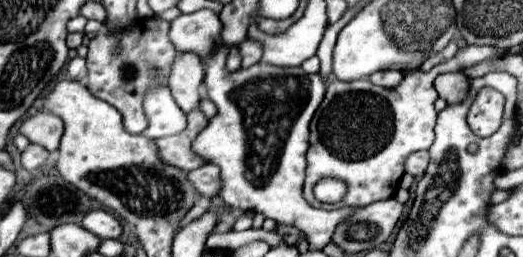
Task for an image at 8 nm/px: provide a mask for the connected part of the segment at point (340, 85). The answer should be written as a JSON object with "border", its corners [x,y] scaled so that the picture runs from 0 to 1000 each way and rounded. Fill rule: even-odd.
{"border":[[[887,179],[872,202],[872,226],[860,226],[822,280],[788,272],[772,288],[772,311],[761,342],[715,335],[704,304],[688,319],[635,311],[623,342],[616,412],[604,428],[593,482],[581,770],[600,809],[620,817],[642,817],[646,802],[704,802],[711,786],[750,770],[772,677],[772,623],[795,584],[818,584],[830,553],[830,467],[837,451],[830,428],[830,397],[837,381],[830,304],[845,280],[880,280],[902,249],[956,210],[960,195],[948,187]],[[623,685],[650,693],[665,716],[665,755],[654,786],[616,794],[600,770],[600,716]]]}

